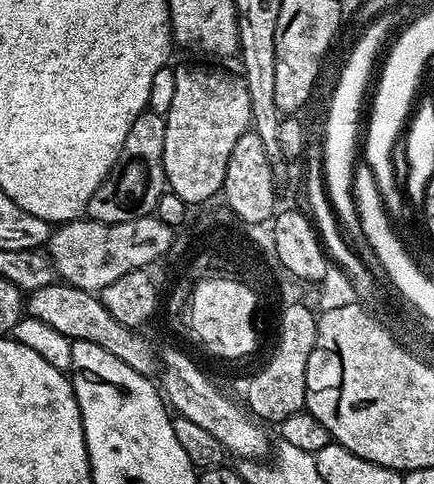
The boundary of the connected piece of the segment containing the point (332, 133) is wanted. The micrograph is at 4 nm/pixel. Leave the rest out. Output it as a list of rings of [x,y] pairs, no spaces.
[[[381,31],[377,37],[371,37],[368,33],[362,32],[357,47],[353,48],[348,55],[345,67],[342,69],[335,89],[329,99],[329,113],[325,119],[325,133],[323,135],[323,165],[321,165],[321,172],[325,181],[325,190],[327,190],[329,202],[340,226],[346,233],[348,243],[351,245],[358,259],[361,260],[376,282],[379,283],[388,280],[386,271],[383,269],[379,259],[377,259],[374,248],[368,242],[367,235],[363,235],[362,223],[358,217],[352,192],[354,171],[357,166],[357,154],[359,151],[359,132],[361,129],[359,117],[361,115],[362,118],[365,109],[365,102],[372,80],[373,63],[379,49],[384,46],[384,43],[389,38],[389,34],[385,31]]]

